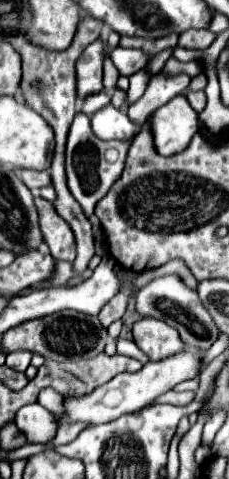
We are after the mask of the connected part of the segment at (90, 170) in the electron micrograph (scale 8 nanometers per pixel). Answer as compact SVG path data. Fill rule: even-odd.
M77 113L69 131L67 151L65 151L65 167L67 167L67 185L73 197L83 207L85 215L91 215L95 203L109 191L109 187L119 179L123 171L123 163L127 157L127 149L131 143L117 143L117 141L101 141L95 137L91 129L91 119L83 113Z

